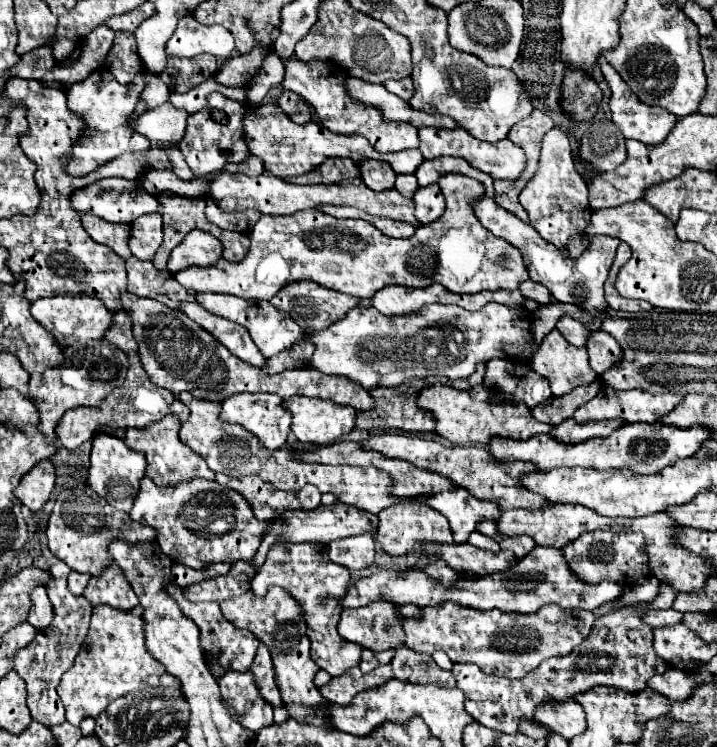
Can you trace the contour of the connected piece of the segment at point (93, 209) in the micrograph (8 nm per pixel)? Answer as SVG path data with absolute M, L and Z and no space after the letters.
M103 178L97 180L71 196L71 208L77 214L93 214L107 222L133 222L143 214L157 212L157 198L147 194L139 180L125 180L125 178Z

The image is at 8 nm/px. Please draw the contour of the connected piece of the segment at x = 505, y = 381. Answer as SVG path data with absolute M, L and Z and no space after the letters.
M493 358L487 362L487 374L483 382L487 382L487 386L497 384L499 390L507 394L507 398L521 400L529 408L535 408L537 404L551 398L549 382L531 372L529 362L523 364L507 358Z

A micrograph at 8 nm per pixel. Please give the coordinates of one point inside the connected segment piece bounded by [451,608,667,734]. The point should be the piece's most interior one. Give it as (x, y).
(619, 652)

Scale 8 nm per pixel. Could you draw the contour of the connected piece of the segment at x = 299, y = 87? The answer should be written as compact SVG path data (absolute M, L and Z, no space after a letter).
M295 56L285 60L285 80L283 88L303 96L315 110L325 128L329 128L335 134L363 134L371 146L379 152L397 152L407 148L417 148L419 138L415 134L415 126L403 124L403 122L387 122L383 114L372 106L368 106L347 94L347 72L329 60L309 60L303 62Z

